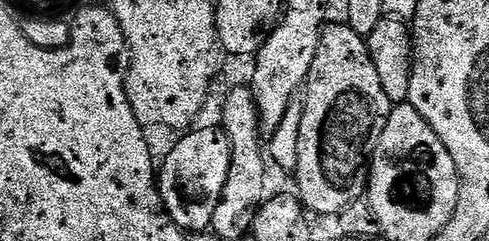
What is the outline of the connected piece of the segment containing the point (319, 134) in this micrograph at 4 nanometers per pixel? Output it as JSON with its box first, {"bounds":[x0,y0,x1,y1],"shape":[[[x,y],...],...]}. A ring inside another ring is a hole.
{"bounds":[297,23,392,215],"shape":[[[345,23],[327,24],[322,38],[316,47],[316,59],[312,59],[312,71],[306,77],[304,86],[304,104],[300,123],[299,163],[297,196],[311,214],[331,213],[337,215],[348,207],[348,203],[365,198],[370,180],[370,162],[374,148],[384,135],[384,123],[388,119],[392,104],[384,88],[380,85],[380,76],[372,63],[367,38],[356,35],[352,27]]]}

